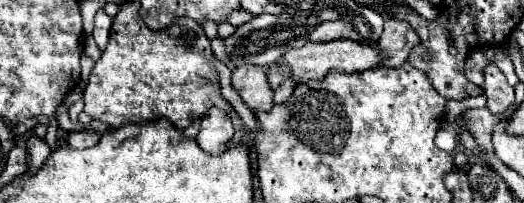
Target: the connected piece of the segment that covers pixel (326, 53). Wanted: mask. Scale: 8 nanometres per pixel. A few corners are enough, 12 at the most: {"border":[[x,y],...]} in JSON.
{"border":[[350,39],[286,51],[296,83],[376,69],[386,55]]}

